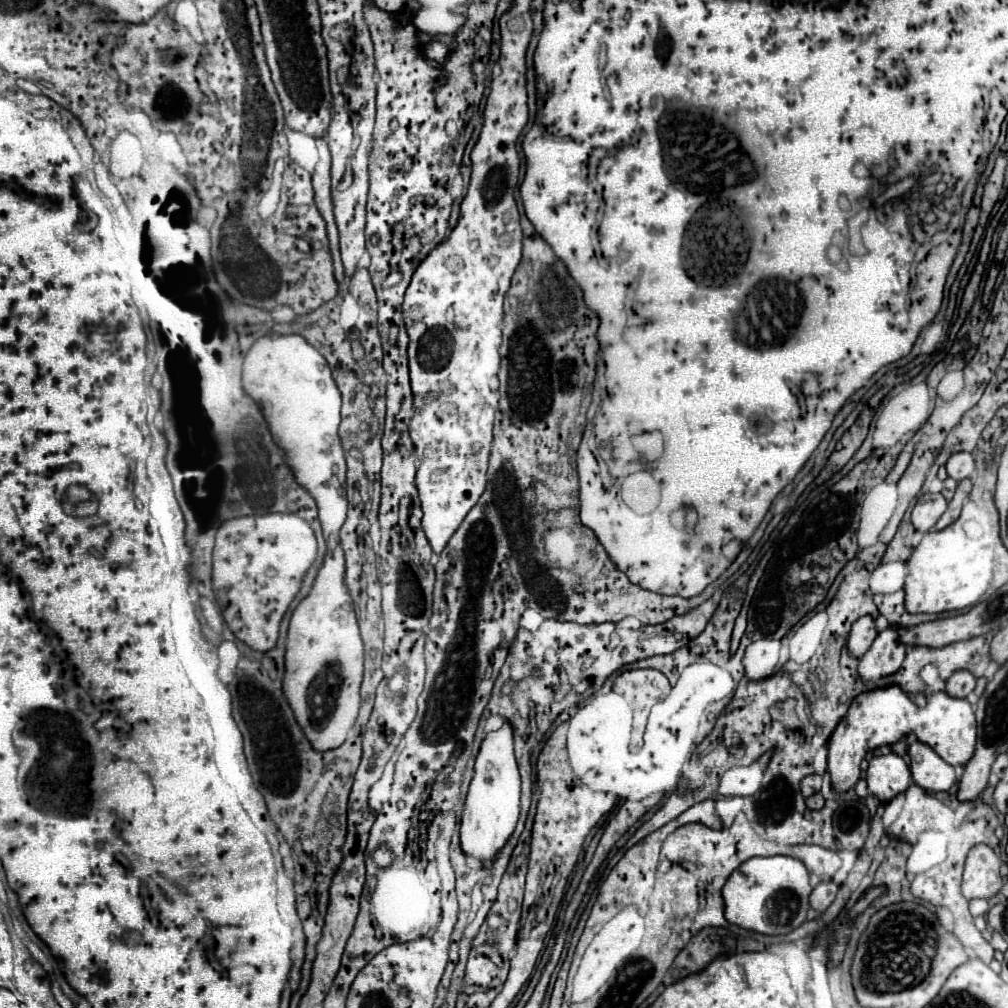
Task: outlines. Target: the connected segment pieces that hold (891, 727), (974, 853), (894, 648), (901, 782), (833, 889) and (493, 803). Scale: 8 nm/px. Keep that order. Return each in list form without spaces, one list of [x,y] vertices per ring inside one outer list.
[[[899,685],[877,687],[857,695],[849,707],[849,725],[847,715],[837,725],[833,735],[829,737],[829,773],[831,785],[835,791],[849,791],[859,781],[859,765],[865,759],[867,751],[883,745],[893,745],[903,737],[914,733],[915,737],[929,745],[941,759],[951,765],[965,765],[975,751],[975,715],[965,699],[949,697],[945,691],[933,693],[927,697],[925,707],[913,703],[913,699],[903,693]]]
[[[975,845],[969,851],[961,885],[967,901],[991,899],[1001,891],[1003,879],[999,875],[999,863],[999,855],[987,845]]]
[[[889,625],[873,641],[871,649],[859,659],[861,681],[877,681],[885,675],[895,673],[905,657],[905,645],[899,643],[899,627]]]
[[[889,753],[871,759],[865,781],[869,785],[869,791],[881,799],[881,803],[889,803],[909,789],[911,771],[903,757]]]
[[[827,881],[827,883],[819,883],[815,889],[813,889],[813,893],[811,893],[811,897],[809,897],[809,903],[811,903],[811,907],[815,909],[815,911],[819,911],[819,913],[823,913],[829,905],[831,905],[831,901],[835,899],[835,893],[837,893],[837,885],[833,883],[833,881]]]
[[[507,723],[489,735],[485,735],[481,751],[475,759],[475,775],[469,785],[469,793],[465,799],[465,807],[461,813],[461,849],[465,855],[475,857],[479,861],[493,861],[509,841],[509,837],[515,831],[517,819],[519,819],[519,771],[513,755],[513,733]]]

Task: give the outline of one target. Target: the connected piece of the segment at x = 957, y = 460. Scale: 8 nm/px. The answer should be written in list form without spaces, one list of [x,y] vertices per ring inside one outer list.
[[[955,453],[949,457],[945,467],[947,467],[947,475],[951,479],[963,481],[963,479],[971,477],[971,473],[975,471],[975,461],[973,461],[971,453]]]

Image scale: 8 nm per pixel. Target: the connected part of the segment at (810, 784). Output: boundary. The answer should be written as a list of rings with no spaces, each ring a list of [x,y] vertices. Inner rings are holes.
[[[807,775],[801,783],[801,791],[805,797],[811,797],[821,791],[821,775]]]

